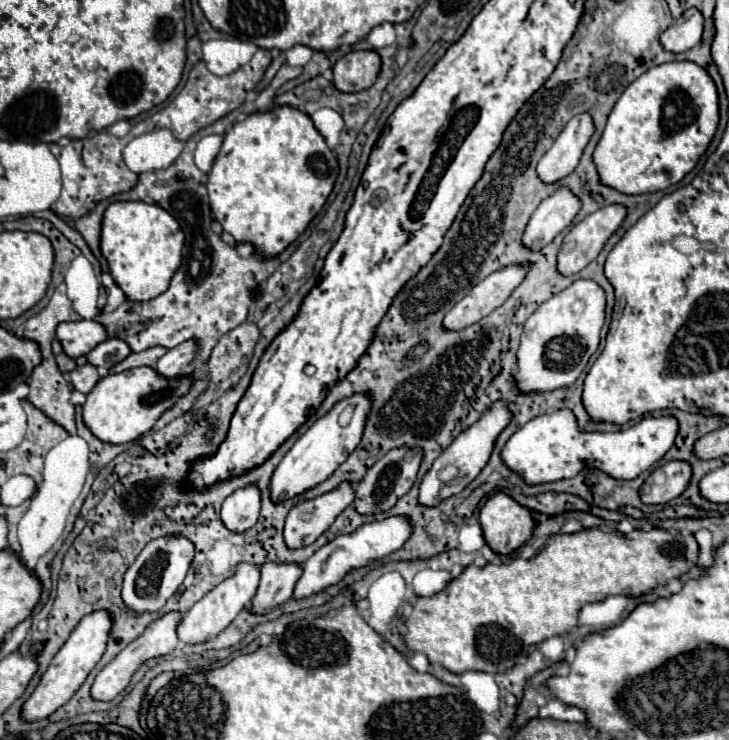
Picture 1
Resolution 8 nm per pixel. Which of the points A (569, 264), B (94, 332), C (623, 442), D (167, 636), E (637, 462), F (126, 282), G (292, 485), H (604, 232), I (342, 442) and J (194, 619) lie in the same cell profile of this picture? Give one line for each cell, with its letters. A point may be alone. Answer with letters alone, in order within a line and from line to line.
A H
B
C E
D
F
G I
J

